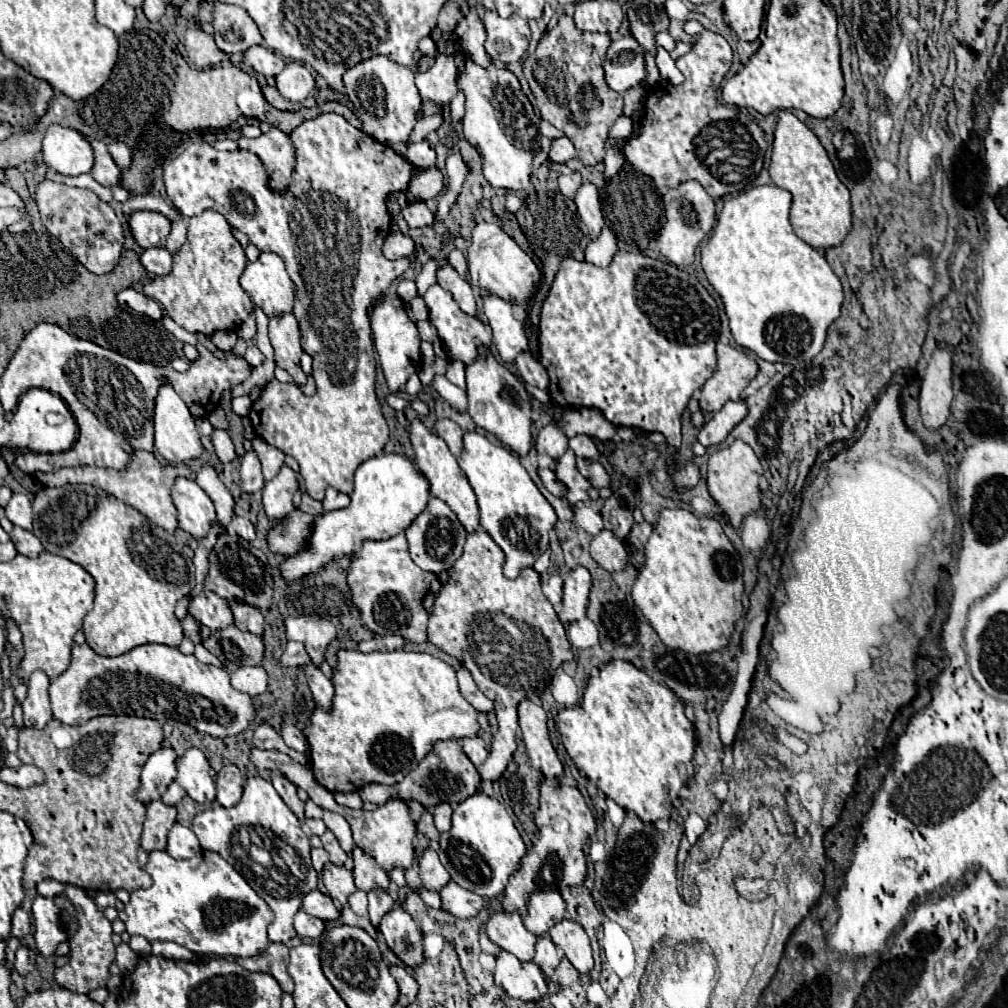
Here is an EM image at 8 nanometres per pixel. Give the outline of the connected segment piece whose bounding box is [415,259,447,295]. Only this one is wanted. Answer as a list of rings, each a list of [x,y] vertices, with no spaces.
[[[429,259],[425,265],[423,265],[423,269],[421,269],[421,273],[417,275],[417,291],[419,295],[423,295],[425,291],[427,291],[427,287],[431,287],[433,283],[435,283],[435,271],[437,271],[437,267],[439,265],[445,265],[447,261],[445,259],[441,259],[441,261],[435,261],[435,259]]]

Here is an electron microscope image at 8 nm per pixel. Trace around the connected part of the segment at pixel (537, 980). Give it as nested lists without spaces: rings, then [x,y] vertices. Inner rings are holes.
[[[501,951],[497,955],[493,979],[509,997],[519,1001],[537,1005],[547,993],[547,983],[541,969],[533,961],[523,963],[507,951]]]

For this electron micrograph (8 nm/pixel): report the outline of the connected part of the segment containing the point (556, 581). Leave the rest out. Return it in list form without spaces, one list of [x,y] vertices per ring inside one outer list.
[[[551,575],[551,577],[545,581],[545,585],[543,585],[543,593],[545,593],[545,597],[547,597],[553,605],[561,603],[561,597],[563,597],[563,579],[561,579],[559,575]]]

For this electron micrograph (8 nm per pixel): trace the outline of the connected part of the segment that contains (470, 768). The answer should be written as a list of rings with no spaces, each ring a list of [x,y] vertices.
[[[439,741],[435,743],[433,747],[433,753],[435,755],[427,755],[415,771],[411,771],[401,783],[393,785],[391,787],[391,793],[387,791],[381,799],[381,787],[377,785],[375,789],[375,795],[373,795],[373,785],[365,785],[359,793],[363,797],[363,801],[371,801],[371,803],[377,803],[377,805],[383,805],[389,797],[399,797],[399,799],[405,799],[405,801],[419,801],[425,809],[433,809],[437,807],[439,803],[451,803],[451,805],[459,805],[463,803],[463,799],[475,795],[479,791],[479,785],[481,785],[481,779],[479,779],[479,771],[475,769],[475,765],[469,761],[469,757],[463,753],[461,749],[461,743],[459,741]]]

